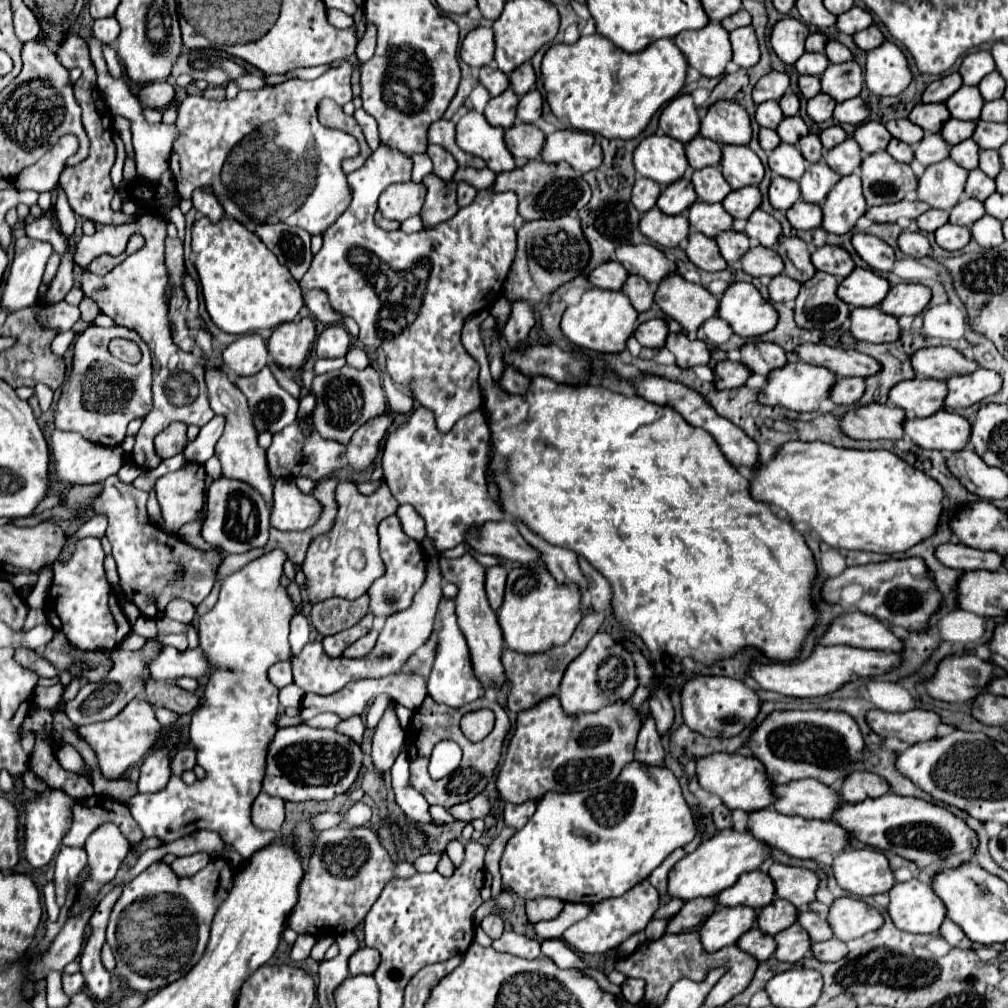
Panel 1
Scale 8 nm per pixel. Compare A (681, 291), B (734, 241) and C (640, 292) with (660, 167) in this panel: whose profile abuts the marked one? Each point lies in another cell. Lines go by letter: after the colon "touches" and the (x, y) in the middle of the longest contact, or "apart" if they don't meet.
A: apart
B: apart
C: apart

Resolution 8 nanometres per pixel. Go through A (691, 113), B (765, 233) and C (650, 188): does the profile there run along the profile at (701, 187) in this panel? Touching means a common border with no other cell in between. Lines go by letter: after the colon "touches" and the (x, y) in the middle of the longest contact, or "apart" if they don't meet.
A: apart
B: apart
C: apart

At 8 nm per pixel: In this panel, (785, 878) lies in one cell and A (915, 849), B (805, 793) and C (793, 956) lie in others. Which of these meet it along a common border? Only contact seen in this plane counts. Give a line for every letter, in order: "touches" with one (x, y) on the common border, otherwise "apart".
A: apart
B: apart
C: apart

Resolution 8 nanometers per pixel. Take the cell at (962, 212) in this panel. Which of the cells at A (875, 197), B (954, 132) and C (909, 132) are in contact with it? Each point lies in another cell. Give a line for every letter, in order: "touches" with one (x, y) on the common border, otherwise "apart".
A: apart
B: apart
C: apart

